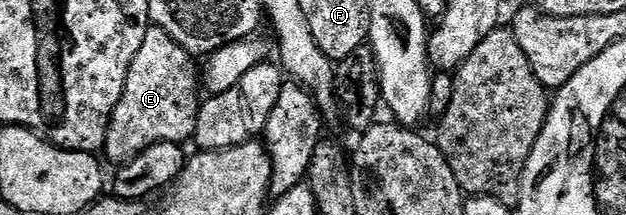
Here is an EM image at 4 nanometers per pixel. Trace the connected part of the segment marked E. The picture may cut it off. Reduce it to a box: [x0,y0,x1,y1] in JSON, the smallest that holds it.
[103,26,202,161]

